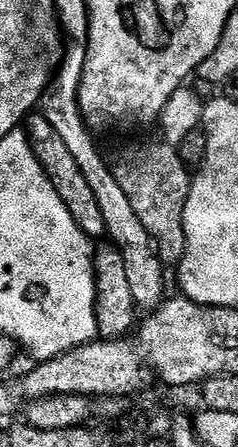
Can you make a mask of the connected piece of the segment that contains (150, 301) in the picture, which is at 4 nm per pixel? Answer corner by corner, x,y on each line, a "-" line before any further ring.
69,59
56,72
47,89
43,92
40,108
45,119
61,134
62,141
69,146
77,167
81,167
81,175
85,175
93,196
101,206
101,215
105,215
106,236
110,244
123,252
125,271
129,278
129,288
133,290
136,310
150,315
163,304
168,292
167,281
163,278
165,266
156,250
154,241
145,227
141,227
141,219
137,219
137,211
133,211
133,203
129,203
125,191
121,191
121,183
117,183
114,168
103,158
99,145
95,142
96,134
88,129
79,106
79,89
83,79
82,60

